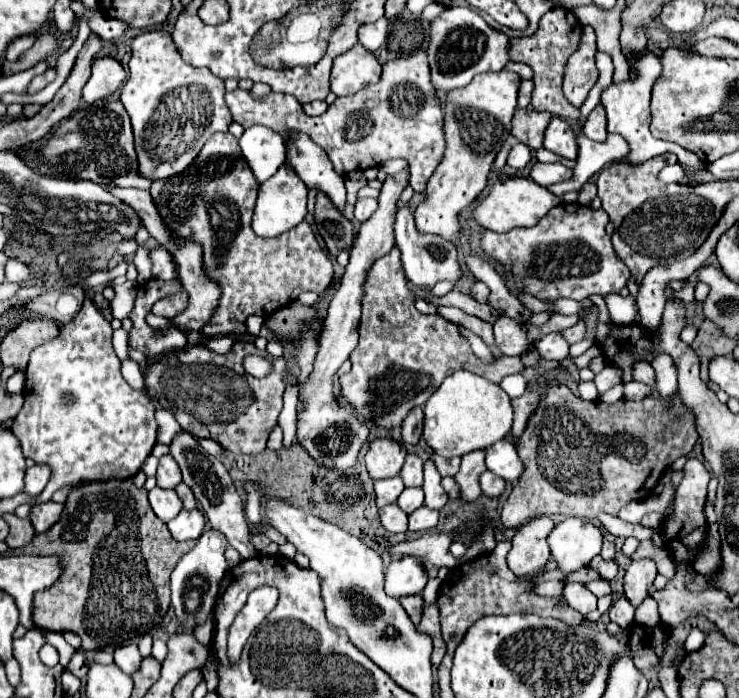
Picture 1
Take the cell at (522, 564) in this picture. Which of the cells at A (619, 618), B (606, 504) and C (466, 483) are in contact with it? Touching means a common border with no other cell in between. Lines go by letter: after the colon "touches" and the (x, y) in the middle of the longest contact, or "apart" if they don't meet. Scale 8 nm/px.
A: apart
B: touches (535, 517)
C: apart

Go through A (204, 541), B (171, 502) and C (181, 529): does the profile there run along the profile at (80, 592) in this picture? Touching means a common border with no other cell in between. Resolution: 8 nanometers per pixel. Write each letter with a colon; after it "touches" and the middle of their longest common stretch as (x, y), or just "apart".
A: touches (173, 570)
B: touches (153, 510)
C: touches (175, 538)

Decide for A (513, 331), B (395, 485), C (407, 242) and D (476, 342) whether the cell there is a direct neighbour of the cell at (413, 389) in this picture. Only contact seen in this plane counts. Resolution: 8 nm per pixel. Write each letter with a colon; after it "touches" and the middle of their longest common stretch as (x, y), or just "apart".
A: touches (512, 355)
B: apart
C: touches (401, 262)
D: touches (470, 347)

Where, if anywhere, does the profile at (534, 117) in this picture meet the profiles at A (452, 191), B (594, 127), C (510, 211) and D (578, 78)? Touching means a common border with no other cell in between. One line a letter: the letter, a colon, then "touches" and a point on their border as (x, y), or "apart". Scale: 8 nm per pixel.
A: touches (511, 120)
B: apart
C: apart
D: apart

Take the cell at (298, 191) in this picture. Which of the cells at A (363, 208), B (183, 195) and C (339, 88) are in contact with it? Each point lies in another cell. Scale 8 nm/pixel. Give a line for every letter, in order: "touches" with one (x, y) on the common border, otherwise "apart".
A: apart
B: touches (252, 217)
C: apart

